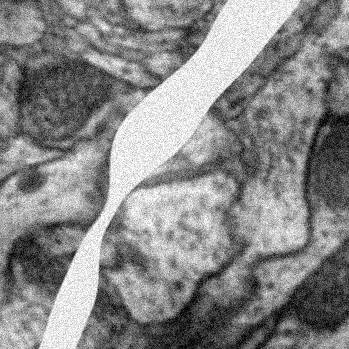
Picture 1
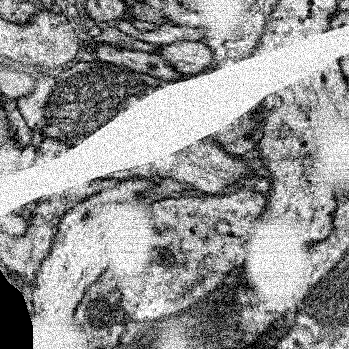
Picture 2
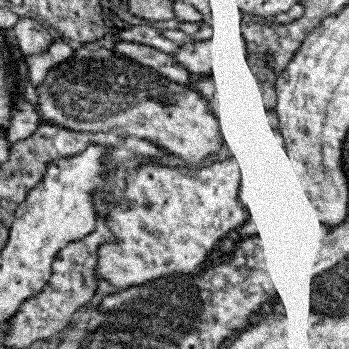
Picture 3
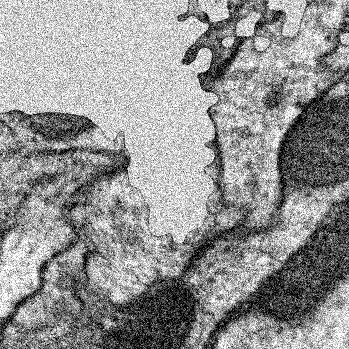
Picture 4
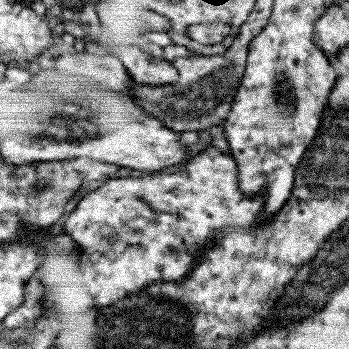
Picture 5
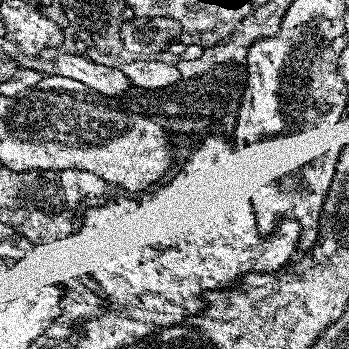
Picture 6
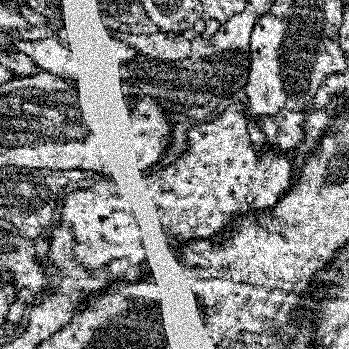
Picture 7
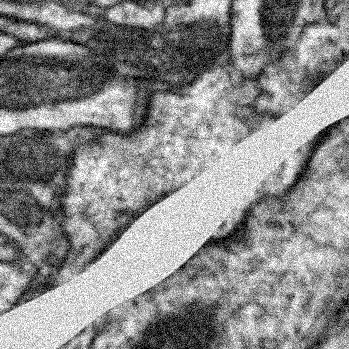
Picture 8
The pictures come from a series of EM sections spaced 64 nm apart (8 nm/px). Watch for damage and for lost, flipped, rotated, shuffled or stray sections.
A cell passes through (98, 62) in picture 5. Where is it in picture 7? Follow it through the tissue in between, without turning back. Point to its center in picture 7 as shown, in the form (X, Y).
(48, 55)

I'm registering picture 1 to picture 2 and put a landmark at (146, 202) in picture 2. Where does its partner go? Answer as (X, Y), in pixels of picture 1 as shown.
(96, 180)

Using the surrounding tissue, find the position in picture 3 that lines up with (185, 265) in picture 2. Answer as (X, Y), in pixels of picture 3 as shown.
(162, 246)

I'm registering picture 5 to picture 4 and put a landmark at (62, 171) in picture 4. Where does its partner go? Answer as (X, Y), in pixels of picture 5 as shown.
(61, 179)

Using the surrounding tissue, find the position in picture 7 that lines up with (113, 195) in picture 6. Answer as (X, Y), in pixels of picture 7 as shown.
(100, 182)

